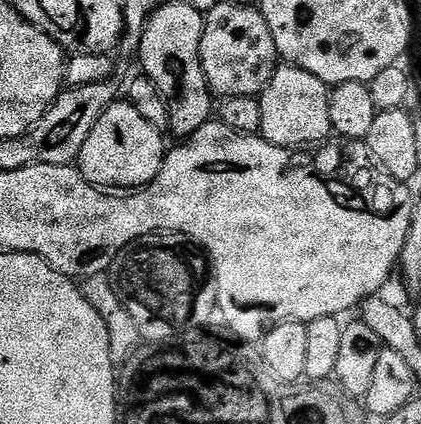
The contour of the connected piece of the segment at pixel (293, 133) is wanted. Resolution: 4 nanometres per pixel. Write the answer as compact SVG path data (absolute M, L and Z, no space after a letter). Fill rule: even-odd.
M292 65L278 66L259 96L263 109L261 138L276 147L290 149L305 149L308 143L324 144L334 134L329 92L330 88L319 77Z

